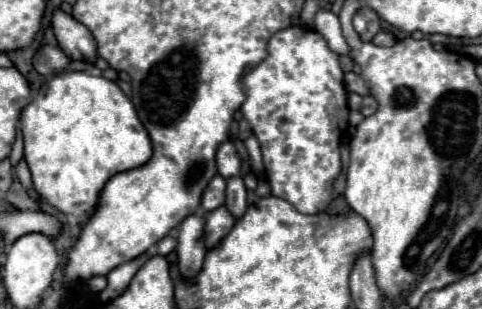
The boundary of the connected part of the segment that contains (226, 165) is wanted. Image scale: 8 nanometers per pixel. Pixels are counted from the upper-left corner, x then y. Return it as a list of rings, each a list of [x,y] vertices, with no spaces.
[[[224,141],[218,151],[216,151],[216,165],[218,165],[218,173],[228,179],[234,175],[240,175],[240,155],[234,149],[232,141]]]

